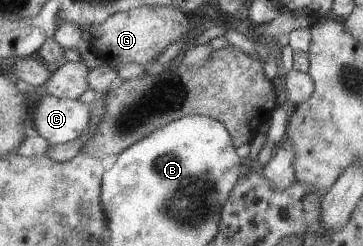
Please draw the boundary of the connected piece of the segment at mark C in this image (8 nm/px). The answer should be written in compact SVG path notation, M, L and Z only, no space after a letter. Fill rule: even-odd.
M47 95L36 103L32 123L39 136L57 145L71 141L85 131L89 112L88 103Z

